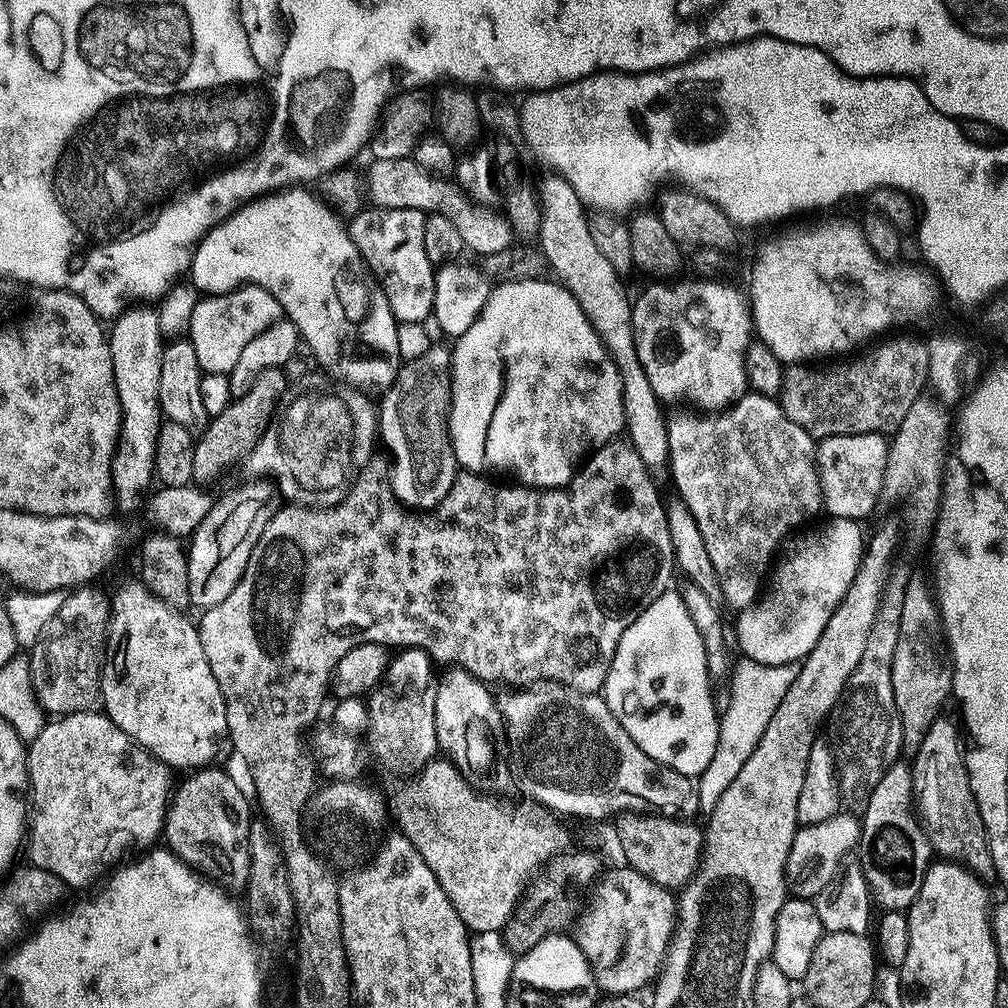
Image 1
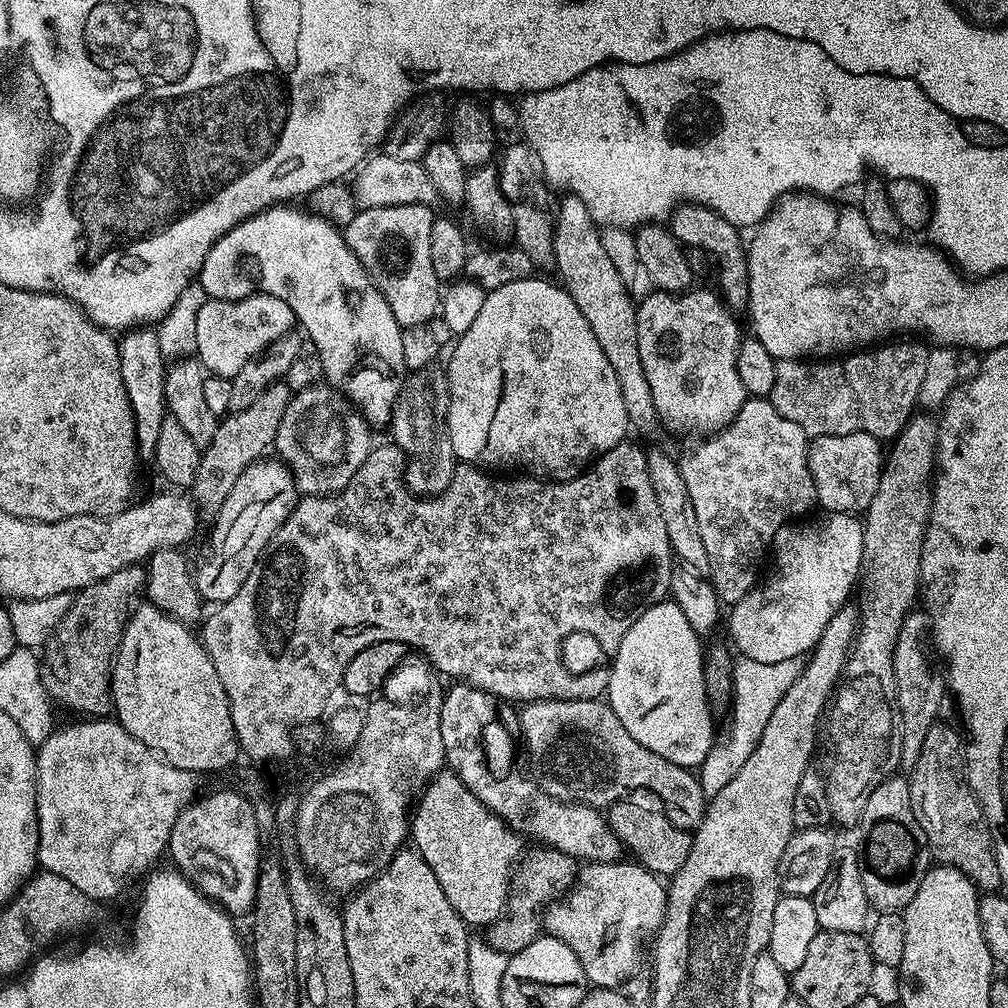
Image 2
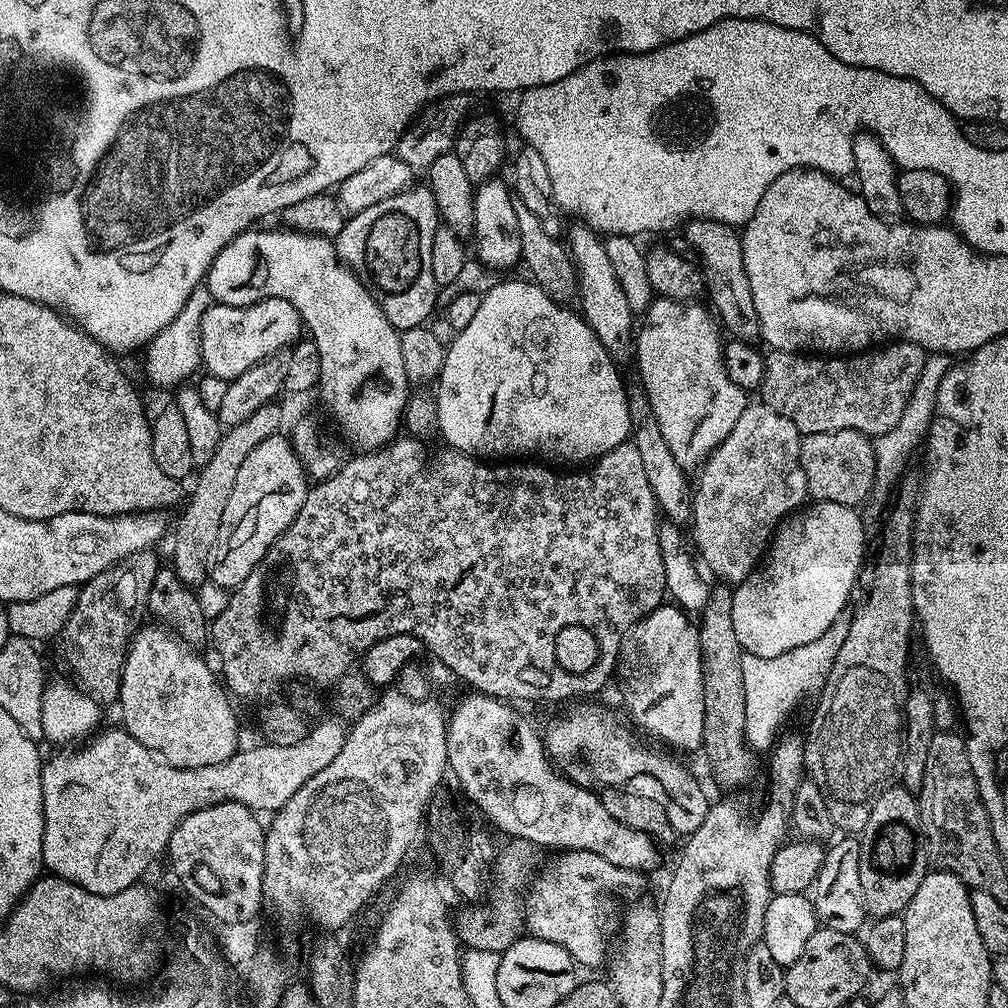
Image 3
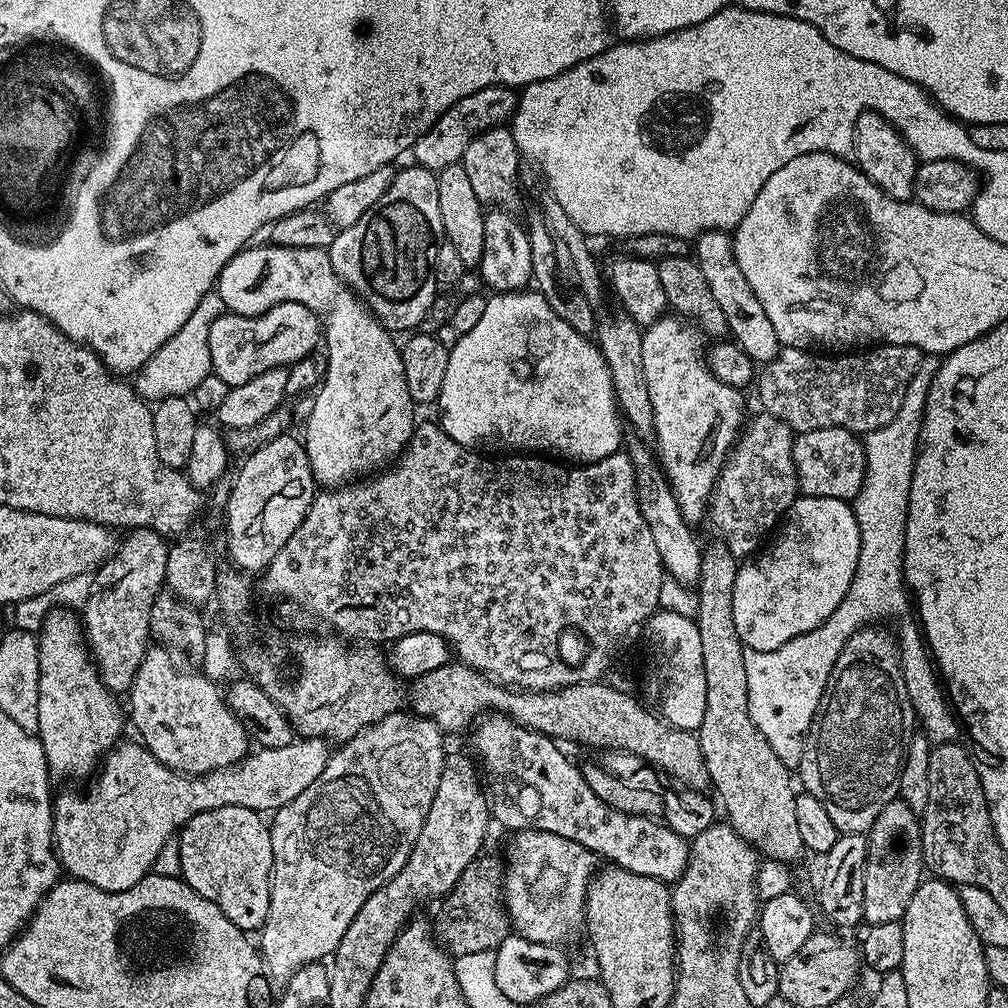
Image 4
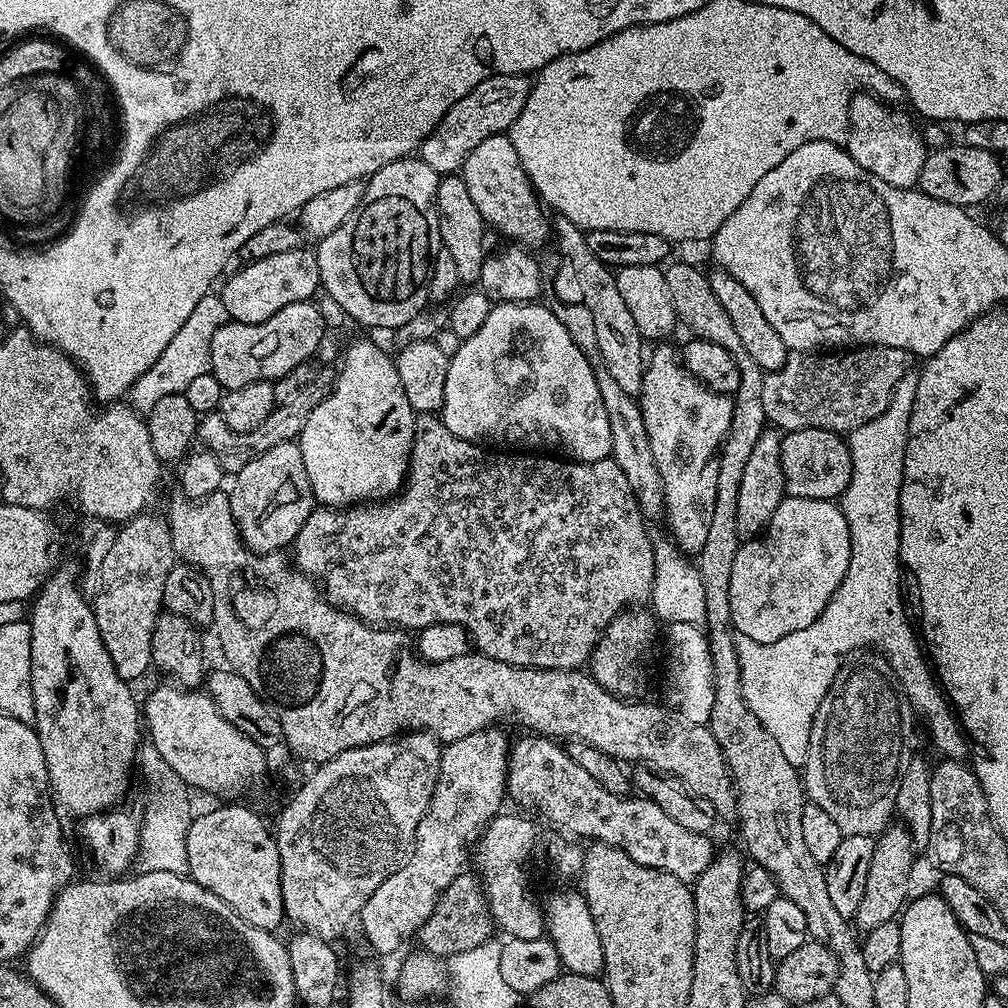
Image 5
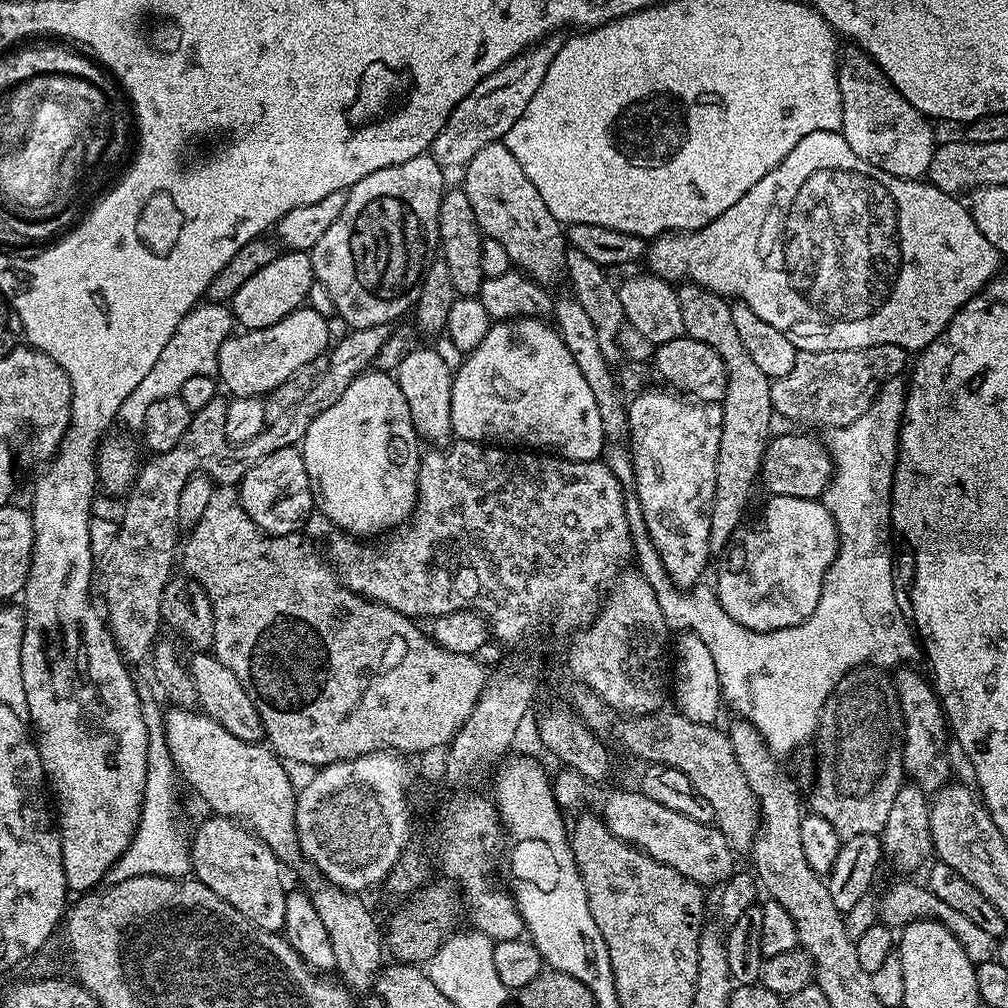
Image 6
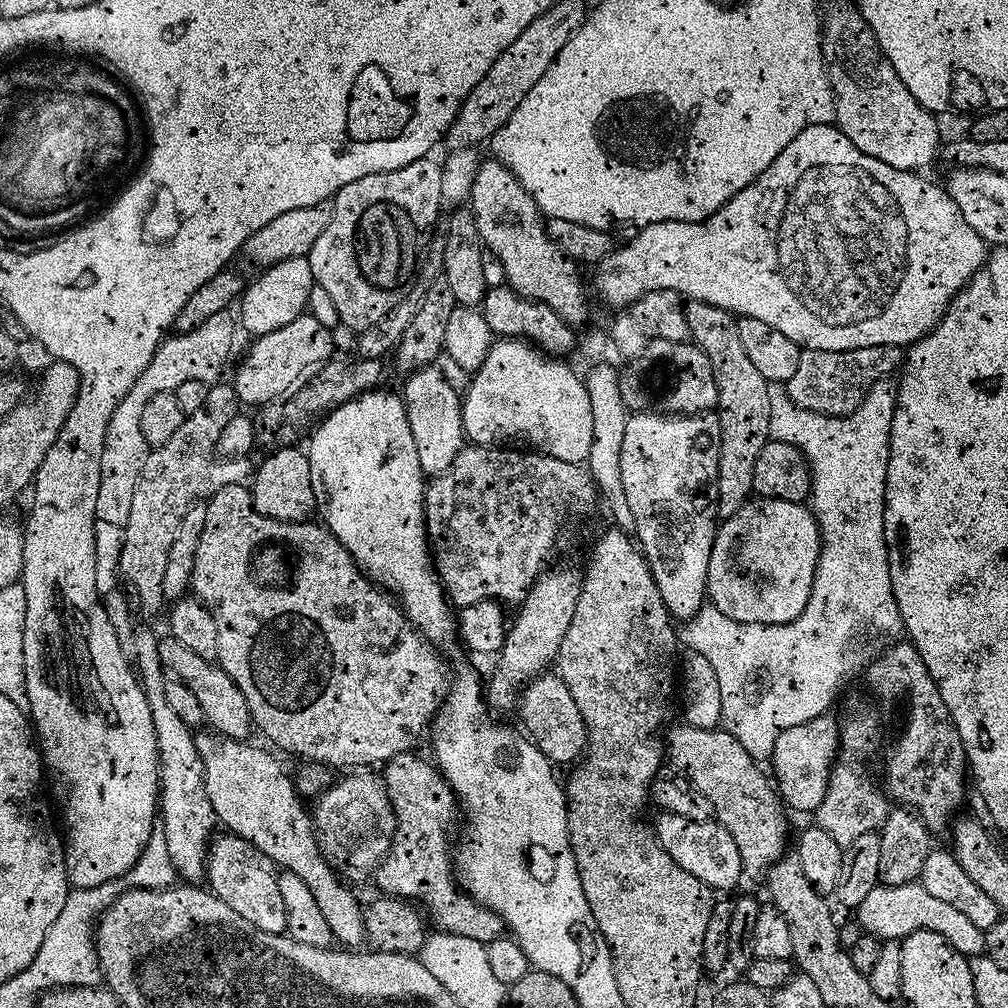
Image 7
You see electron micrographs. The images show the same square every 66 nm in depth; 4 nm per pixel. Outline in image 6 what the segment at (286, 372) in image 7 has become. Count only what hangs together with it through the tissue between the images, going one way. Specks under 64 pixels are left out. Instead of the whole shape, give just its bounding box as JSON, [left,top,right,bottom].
[218,306,330,397]

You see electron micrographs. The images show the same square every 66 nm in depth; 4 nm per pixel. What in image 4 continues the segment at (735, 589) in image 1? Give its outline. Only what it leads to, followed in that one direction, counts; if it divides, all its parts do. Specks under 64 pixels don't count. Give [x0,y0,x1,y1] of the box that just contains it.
[707,414,798,558]

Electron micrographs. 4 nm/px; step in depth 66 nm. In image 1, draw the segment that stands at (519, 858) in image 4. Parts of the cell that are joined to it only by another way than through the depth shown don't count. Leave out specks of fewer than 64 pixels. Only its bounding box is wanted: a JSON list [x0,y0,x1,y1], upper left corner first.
[582,867,678,996]

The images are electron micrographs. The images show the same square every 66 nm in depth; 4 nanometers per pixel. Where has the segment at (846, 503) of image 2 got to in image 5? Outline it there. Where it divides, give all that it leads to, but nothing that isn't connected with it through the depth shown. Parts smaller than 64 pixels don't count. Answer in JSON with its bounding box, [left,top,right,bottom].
[780,428,852,501]

